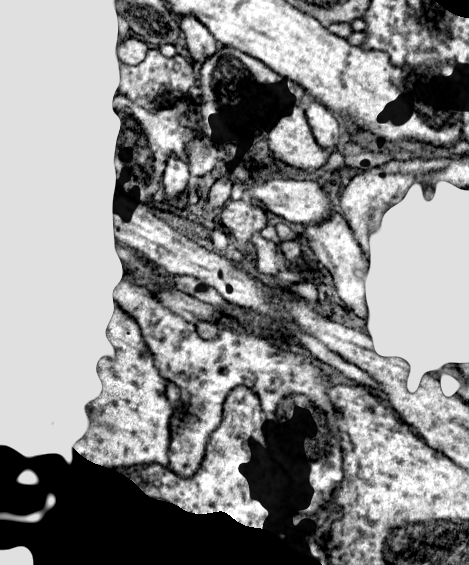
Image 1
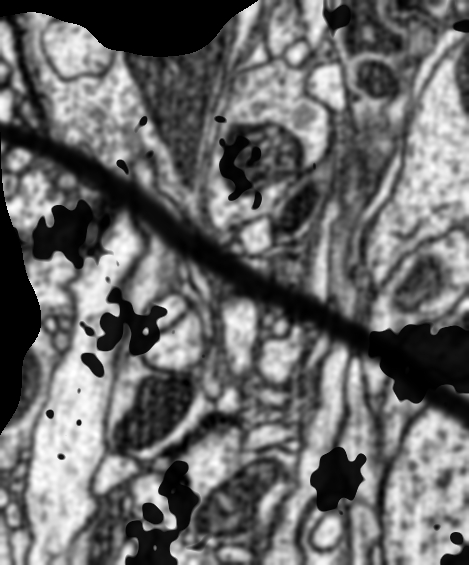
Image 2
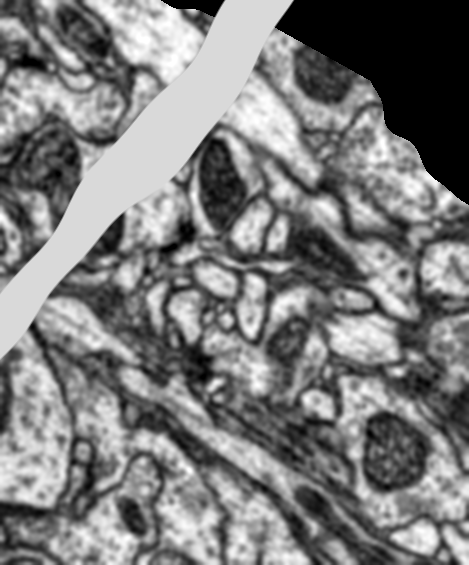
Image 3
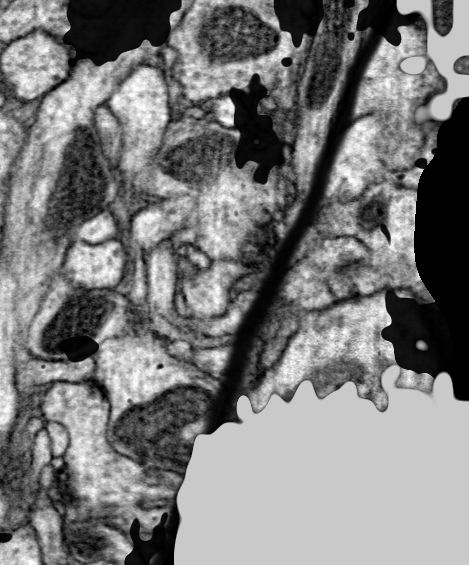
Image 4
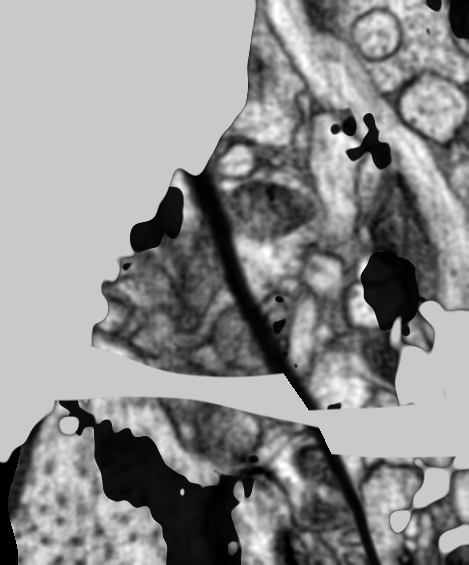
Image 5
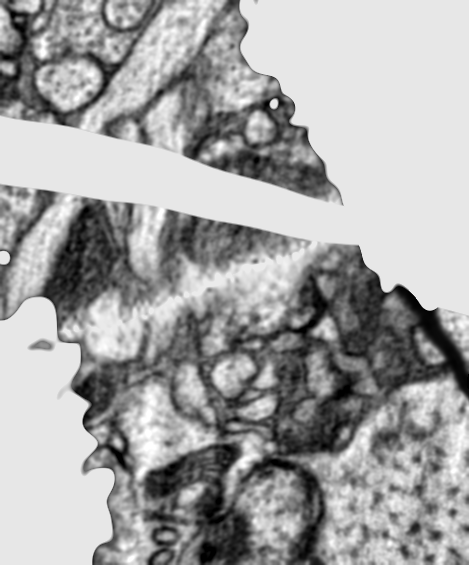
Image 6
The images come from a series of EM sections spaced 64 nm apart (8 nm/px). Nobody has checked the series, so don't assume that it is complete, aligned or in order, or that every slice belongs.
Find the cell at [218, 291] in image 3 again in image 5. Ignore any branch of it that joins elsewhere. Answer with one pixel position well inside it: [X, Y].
[297, 357]

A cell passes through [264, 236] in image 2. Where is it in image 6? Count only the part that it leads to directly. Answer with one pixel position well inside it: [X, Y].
[259, 129]

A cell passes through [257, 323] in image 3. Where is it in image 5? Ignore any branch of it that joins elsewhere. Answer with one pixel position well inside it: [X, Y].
[324, 273]

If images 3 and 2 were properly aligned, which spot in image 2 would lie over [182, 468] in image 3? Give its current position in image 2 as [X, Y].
[388, 321]

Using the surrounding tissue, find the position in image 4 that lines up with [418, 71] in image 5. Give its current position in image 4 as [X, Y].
[48, 30]

